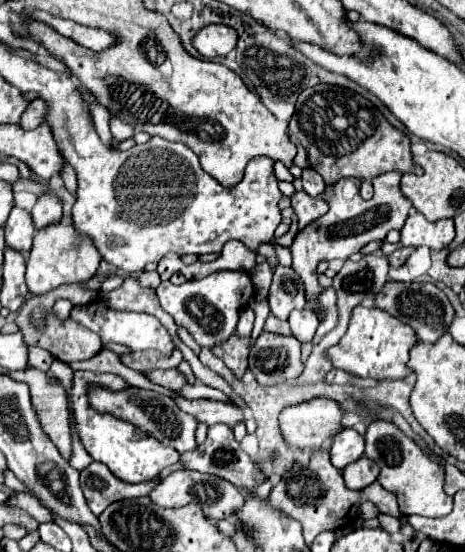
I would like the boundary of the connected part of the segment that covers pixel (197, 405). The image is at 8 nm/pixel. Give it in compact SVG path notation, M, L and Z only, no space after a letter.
M172 391L174 393L174 401L176 405L194 415L200 423L208 423L208 425L214 425L214 423L226 423L226 425L236 425L238 421L244 419L242 415L242 409L236 407L236 405L228 405L228 403L222 403L222 401L210 401L210 399L186 399L182 397L178 391Z

